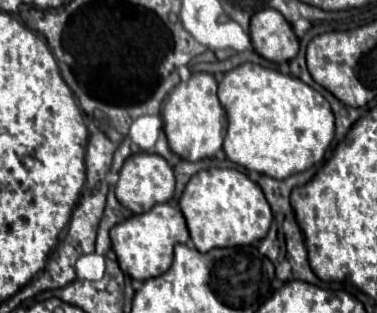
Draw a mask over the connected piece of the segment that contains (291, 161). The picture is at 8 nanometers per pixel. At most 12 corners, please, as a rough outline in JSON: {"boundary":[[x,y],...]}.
{"boundary":[[245,62],[223,76],[226,157],[271,178],[321,162],[323,94]]}

